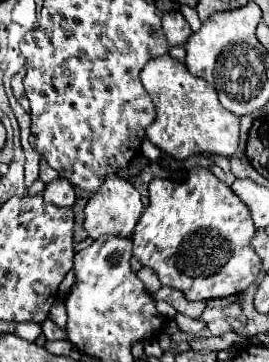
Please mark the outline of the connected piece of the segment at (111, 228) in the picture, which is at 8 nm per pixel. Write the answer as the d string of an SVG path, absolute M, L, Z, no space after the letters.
M107 176L101 190L95 192L85 206L85 224L83 226L93 240L97 240L99 236L105 236L105 234L131 238L141 214L143 214L143 204L141 204L139 192L133 188L133 184L129 184L117 176Z

